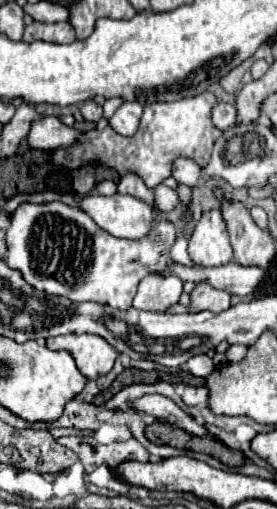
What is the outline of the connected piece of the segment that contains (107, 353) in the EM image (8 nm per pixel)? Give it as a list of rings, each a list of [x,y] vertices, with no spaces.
[[[95,334],[55,336],[47,338],[47,346],[51,350],[67,350],[75,358],[81,374],[89,380],[107,374],[117,358],[117,350],[107,340]]]

